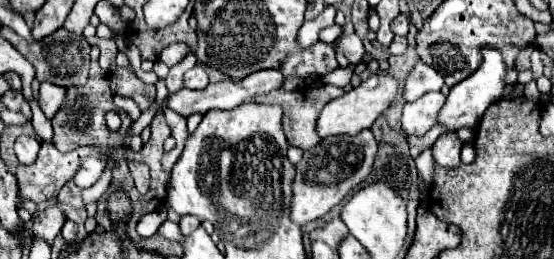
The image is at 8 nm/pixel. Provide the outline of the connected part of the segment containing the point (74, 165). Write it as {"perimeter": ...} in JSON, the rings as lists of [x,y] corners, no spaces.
{"perimeter":[[[41,142],[41,152],[39,152],[39,158],[35,160],[35,164],[31,164],[31,166],[19,164],[19,166],[17,166],[19,196],[33,200],[35,204],[45,202],[45,200],[53,200],[53,198],[57,196],[59,188],[61,188],[69,178],[73,178],[73,174],[79,170],[83,158],[87,158],[87,156],[97,156],[97,158],[101,158],[103,154],[105,154],[105,152],[103,152],[101,148],[93,148],[93,146],[79,146],[77,150],[63,154],[63,152],[59,152],[51,142]]]}

